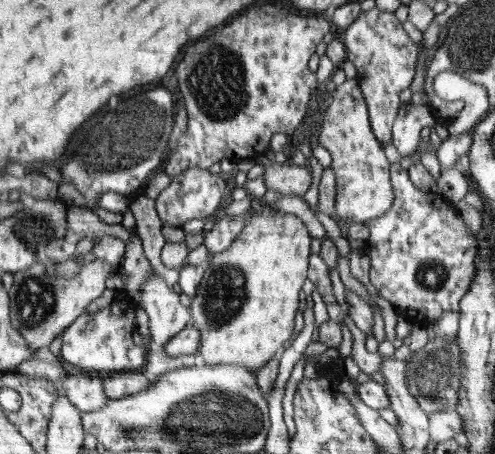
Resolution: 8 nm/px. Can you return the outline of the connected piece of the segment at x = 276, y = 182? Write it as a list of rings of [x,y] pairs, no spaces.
[[[268,163],[262,174],[267,191],[274,190],[280,195],[303,196],[311,185],[311,172],[305,166]]]

